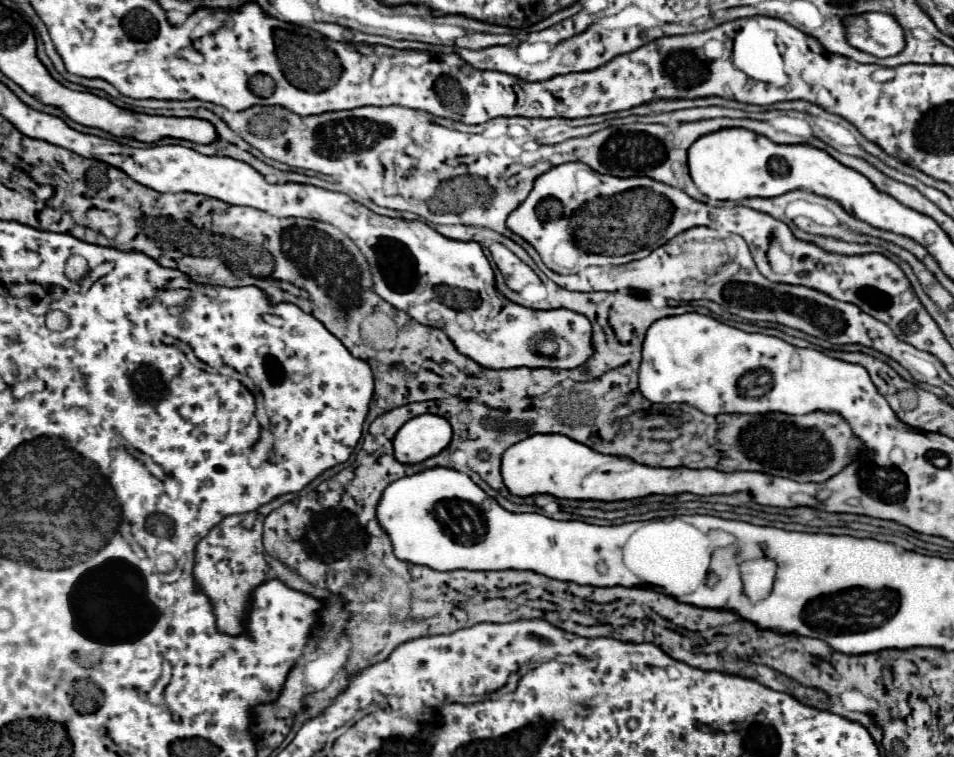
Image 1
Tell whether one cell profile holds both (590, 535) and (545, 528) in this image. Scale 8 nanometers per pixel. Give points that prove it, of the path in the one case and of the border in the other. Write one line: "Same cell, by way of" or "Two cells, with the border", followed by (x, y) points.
Same cell, by way of (568, 535)

